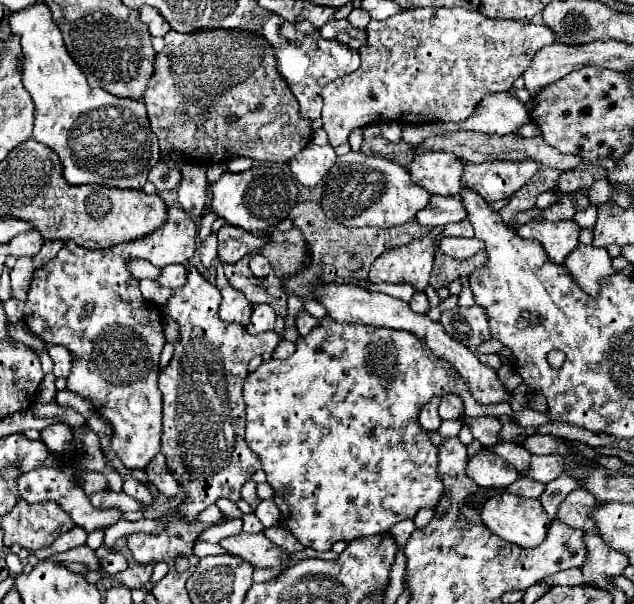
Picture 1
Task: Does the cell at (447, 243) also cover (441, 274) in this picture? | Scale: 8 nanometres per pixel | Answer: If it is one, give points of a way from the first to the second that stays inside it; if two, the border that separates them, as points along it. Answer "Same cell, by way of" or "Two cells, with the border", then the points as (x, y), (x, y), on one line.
Two cells, with the border (437, 252), (449, 255), (450, 257), (453, 257), (457, 260), (468, 260), (470, 257), (473, 257), (480, 249), (484, 248)

